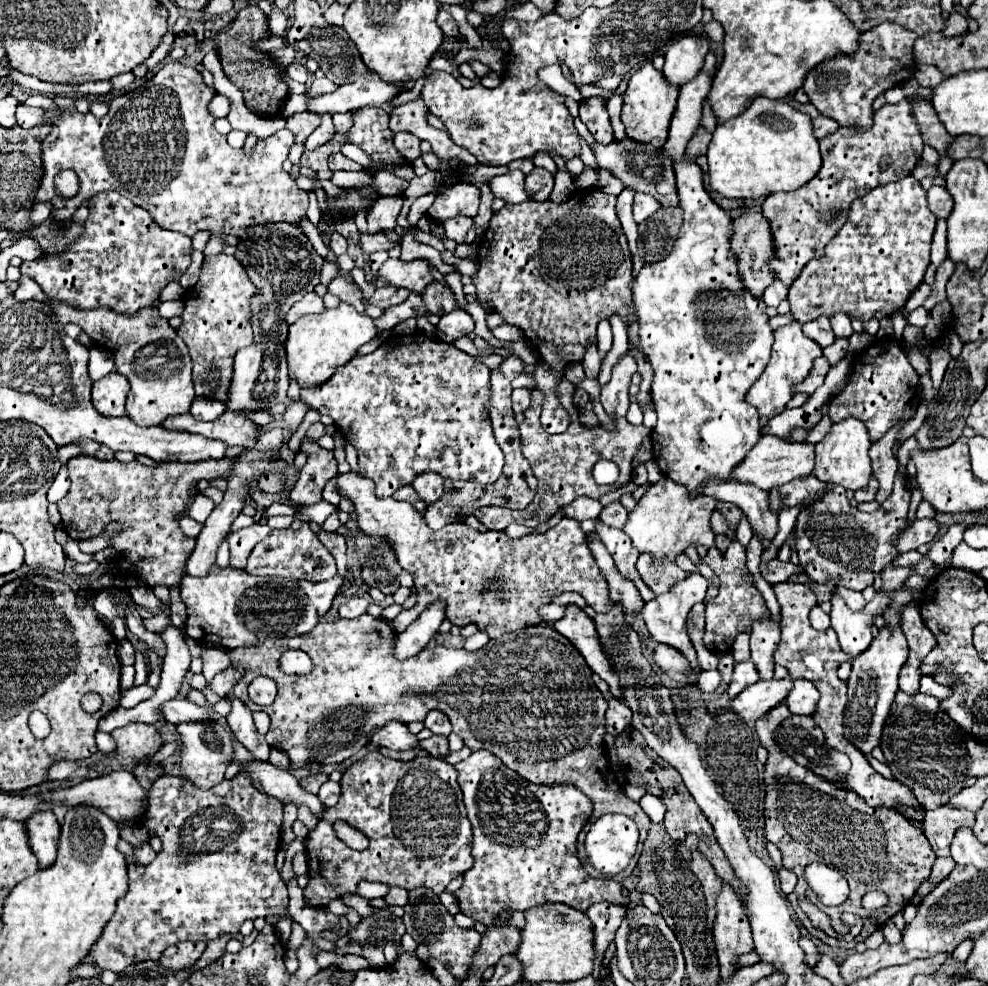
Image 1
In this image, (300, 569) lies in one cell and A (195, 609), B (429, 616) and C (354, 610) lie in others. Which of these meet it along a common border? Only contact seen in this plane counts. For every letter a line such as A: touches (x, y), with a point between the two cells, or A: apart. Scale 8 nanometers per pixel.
A: touches (289, 578)
B: apart
C: apart

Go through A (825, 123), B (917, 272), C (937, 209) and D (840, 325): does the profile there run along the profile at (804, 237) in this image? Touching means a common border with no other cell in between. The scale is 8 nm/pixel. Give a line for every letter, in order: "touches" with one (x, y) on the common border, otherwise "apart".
A: touches (831, 134)
B: touches (845, 223)
C: apart
D: apart

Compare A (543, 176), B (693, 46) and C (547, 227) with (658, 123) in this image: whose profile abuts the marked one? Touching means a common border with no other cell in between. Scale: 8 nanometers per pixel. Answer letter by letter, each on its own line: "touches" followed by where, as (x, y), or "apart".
A: apart
B: touches (668, 81)
C: apart

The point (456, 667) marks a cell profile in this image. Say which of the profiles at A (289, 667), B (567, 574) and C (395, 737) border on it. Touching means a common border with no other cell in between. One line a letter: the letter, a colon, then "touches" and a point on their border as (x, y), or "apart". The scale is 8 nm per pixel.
A: touches (294, 651)
B: touches (516, 630)
C: touches (388, 723)

